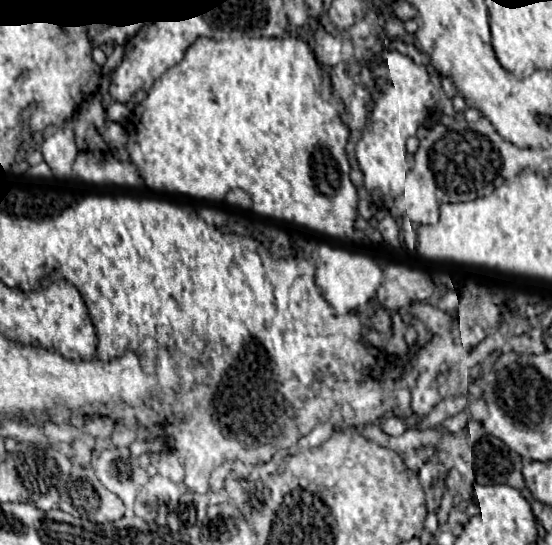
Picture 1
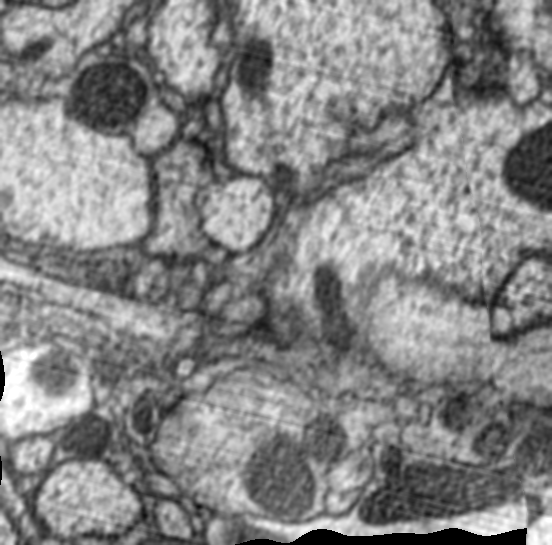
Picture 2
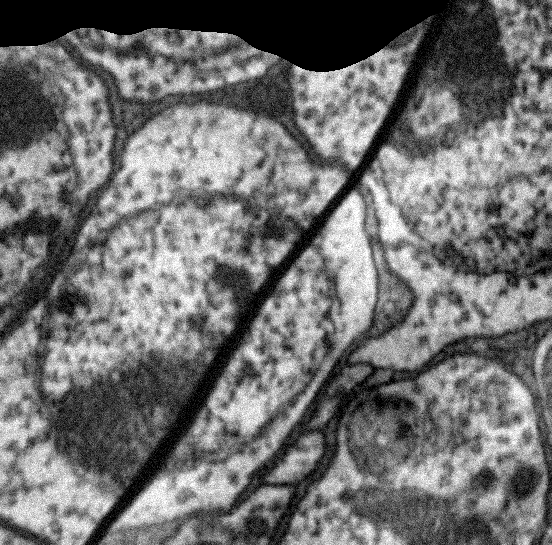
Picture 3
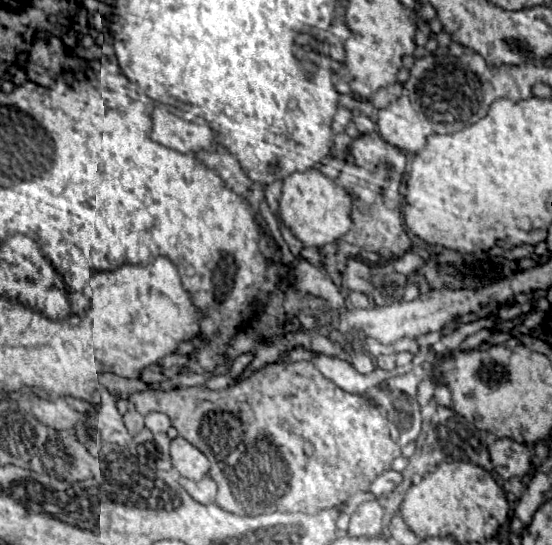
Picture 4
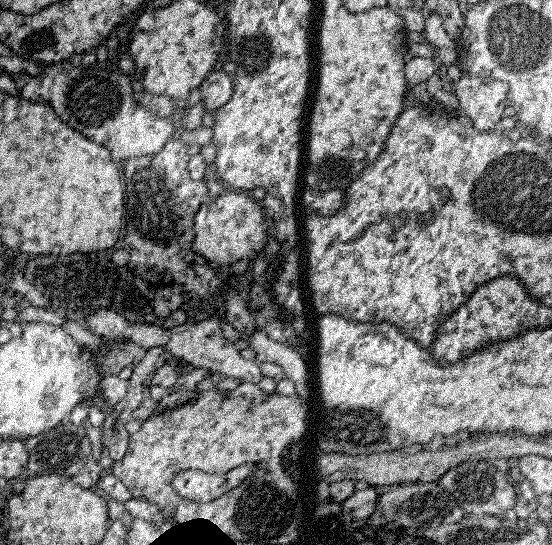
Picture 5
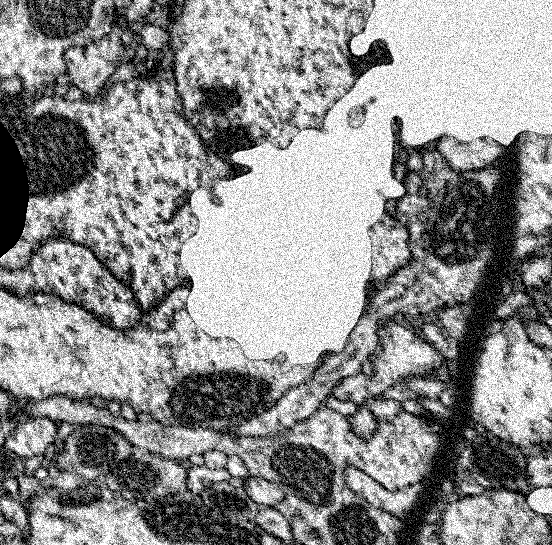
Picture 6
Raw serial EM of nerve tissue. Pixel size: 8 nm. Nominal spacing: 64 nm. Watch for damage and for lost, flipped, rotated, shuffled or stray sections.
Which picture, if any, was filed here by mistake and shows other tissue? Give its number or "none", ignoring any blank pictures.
3

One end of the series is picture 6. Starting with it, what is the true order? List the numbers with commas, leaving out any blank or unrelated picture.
6, 5, 4, 2, 1

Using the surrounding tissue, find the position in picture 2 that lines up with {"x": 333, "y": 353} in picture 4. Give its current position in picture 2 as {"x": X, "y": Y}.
{"x": 215, "y": 357}

